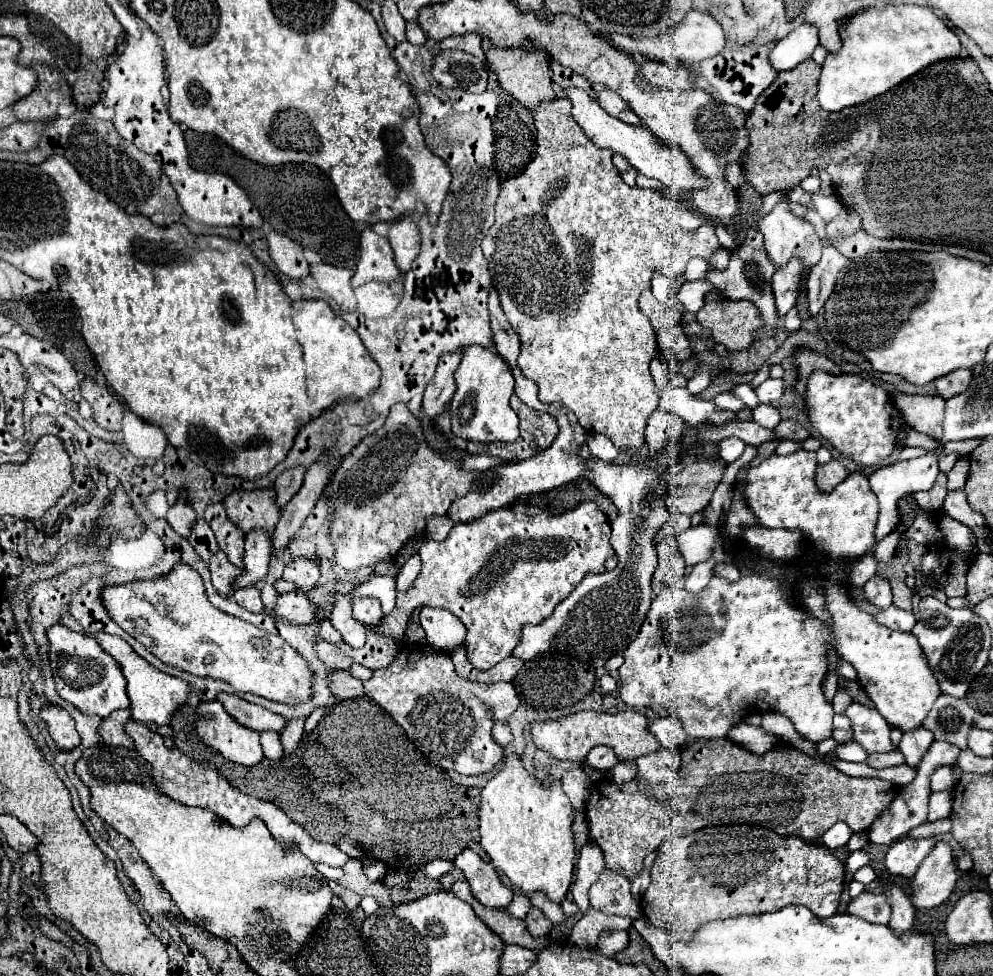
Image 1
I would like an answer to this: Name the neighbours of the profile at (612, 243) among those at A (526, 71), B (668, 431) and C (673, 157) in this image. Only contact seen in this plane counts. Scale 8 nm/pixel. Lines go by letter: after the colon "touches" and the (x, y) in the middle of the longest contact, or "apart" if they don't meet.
A: touches (546, 101)
B: touches (645, 424)
C: touches (583, 130)

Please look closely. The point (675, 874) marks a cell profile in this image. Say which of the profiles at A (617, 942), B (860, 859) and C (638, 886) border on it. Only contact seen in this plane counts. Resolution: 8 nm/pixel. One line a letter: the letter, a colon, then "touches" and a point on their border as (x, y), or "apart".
A: apart
B: touches (843, 873)
C: touches (647, 886)

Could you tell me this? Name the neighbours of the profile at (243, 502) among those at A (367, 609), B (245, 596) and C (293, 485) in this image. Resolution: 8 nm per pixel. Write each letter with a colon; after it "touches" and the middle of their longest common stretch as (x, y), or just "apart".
A: apart
B: apart
C: touches (273, 498)

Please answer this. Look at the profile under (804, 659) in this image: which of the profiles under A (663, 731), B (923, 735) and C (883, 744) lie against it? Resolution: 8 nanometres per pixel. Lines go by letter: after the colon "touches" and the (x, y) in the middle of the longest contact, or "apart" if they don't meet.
A: touches (681, 725)
B: touches (912, 729)
C: touches (883, 717)

